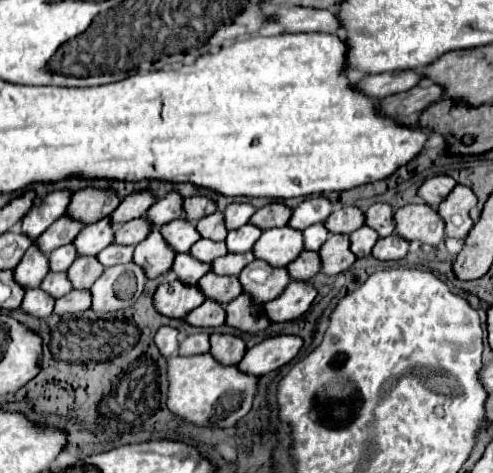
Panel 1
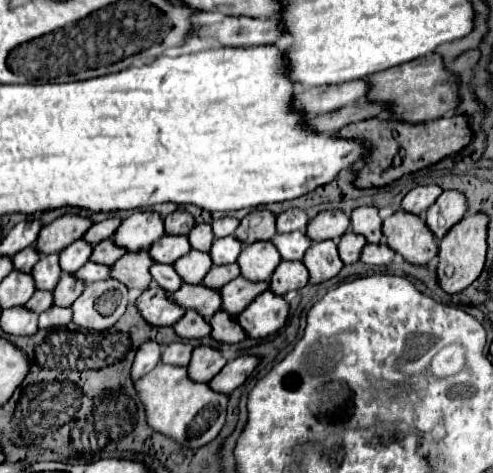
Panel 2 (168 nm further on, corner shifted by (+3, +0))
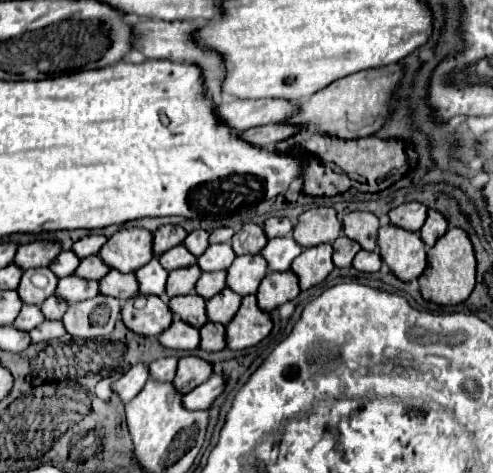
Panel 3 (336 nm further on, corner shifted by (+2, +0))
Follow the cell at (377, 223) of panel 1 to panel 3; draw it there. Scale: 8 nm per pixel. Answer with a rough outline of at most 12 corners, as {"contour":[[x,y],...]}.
{"contour":[[356,210],[344,216],[344,234],[376,250],[378,216]]}

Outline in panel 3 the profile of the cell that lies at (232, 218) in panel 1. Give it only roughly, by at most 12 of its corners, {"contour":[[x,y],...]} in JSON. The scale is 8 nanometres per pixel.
{"contour":[[228,226],[216,228],[210,234],[210,244],[230,242],[234,230]]}

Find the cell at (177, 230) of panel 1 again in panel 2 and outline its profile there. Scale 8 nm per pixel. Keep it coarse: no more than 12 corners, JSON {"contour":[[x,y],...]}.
{"contour":[[163,236],[149,250],[153,262],[173,264],[191,250],[187,236]]}

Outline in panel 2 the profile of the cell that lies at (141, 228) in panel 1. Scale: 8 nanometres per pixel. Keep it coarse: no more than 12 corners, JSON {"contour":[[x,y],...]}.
{"contour":[[113,238],[99,242],[89,260],[115,264],[125,250],[113,244]]}

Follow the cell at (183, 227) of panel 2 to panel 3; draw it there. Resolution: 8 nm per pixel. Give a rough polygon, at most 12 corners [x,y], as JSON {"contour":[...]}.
{"contour":[[164,224],[154,232],[154,256],[180,244],[186,230]]}

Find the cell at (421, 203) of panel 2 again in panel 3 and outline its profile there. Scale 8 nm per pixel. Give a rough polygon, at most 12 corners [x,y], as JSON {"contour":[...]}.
{"contour":[[406,202],[390,210],[394,226],[418,232],[428,208]]}

